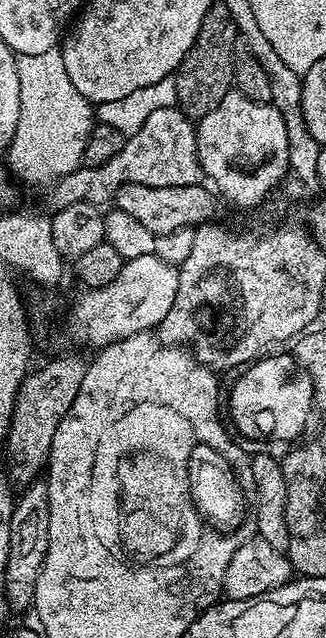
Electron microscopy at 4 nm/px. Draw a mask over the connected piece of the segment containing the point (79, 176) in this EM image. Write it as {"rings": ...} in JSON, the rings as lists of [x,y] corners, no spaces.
{"rings":[[[168,107],[151,113],[145,126],[137,134],[127,139],[126,148],[122,152],[118,152],[118,156],[106,160],[106,164],[101,166],[81,165],[79,170],[70,172],[65,178],[61,178],[50,190],[53,207],[59,208],[70,204],[82,204],[83,202],[103,207],[104,202],[111,203],[115,199],[120,187],[126,185],[127,182],[142,184],[143,186],[157,186],[158,188],[201,185],[202,171],[198,160],[198,148],[196,147],[196,128],[182,109]]]}

